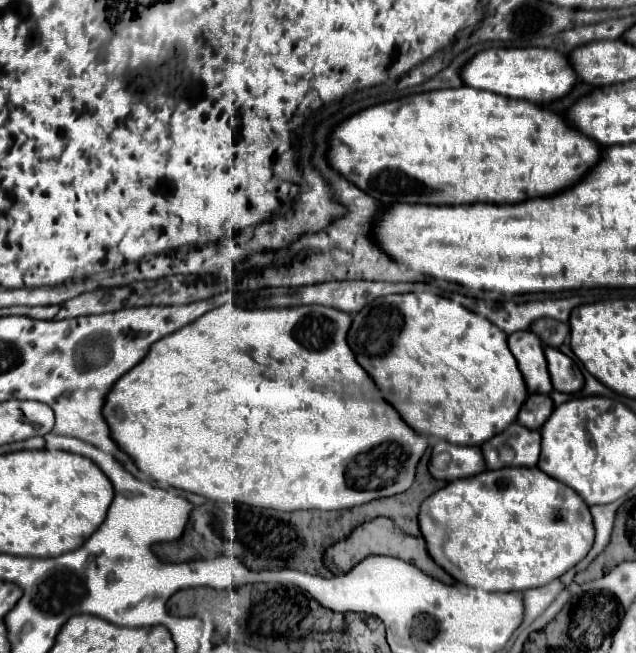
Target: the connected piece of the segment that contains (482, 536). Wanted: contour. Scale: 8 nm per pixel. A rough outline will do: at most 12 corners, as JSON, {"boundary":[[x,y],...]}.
{"boundary":[[537,467],[421,505],[429,555],[477,593],[575,567],[589,505]]}

